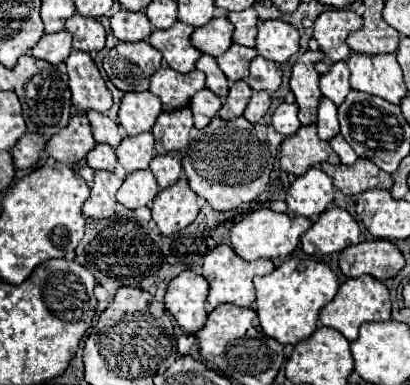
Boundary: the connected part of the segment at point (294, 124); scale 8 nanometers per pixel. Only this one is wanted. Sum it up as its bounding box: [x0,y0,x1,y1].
[273,104,301,136]

